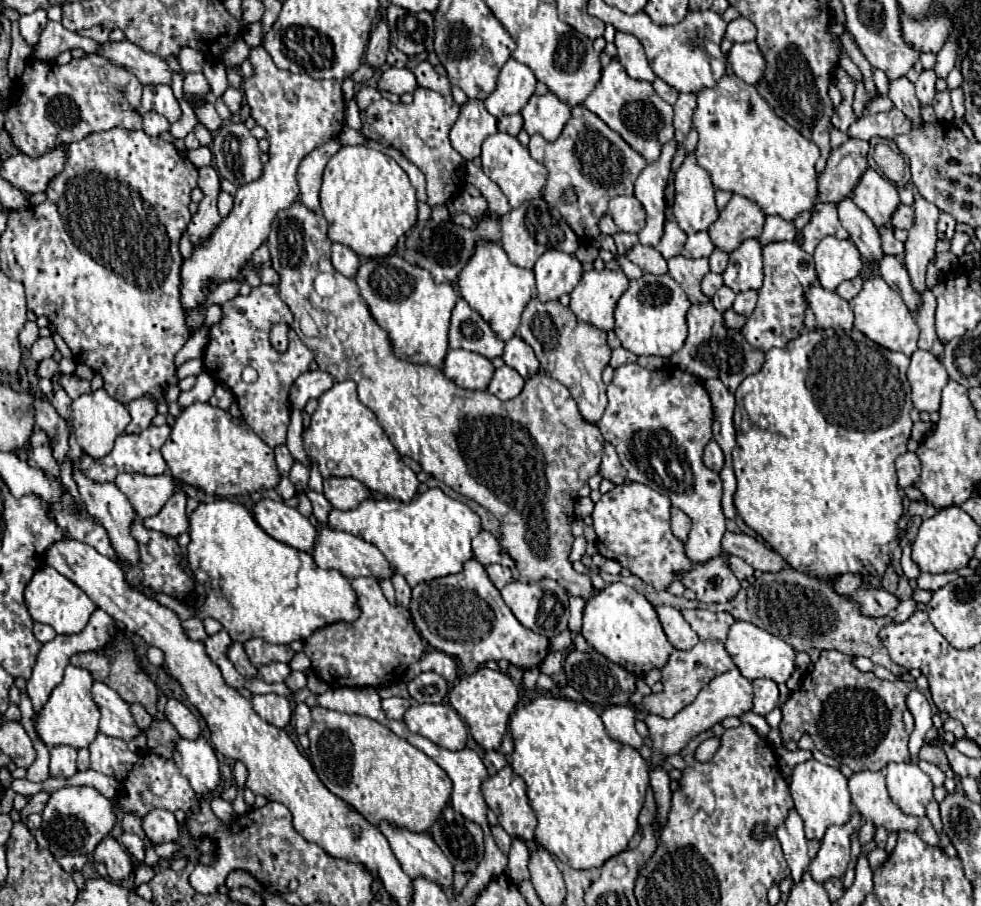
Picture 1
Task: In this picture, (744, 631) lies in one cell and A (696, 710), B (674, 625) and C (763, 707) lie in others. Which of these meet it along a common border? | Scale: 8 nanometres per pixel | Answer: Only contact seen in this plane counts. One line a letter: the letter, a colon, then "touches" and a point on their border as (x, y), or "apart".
A: touches (742, 674)
B: apart
C: touches (766, 678)

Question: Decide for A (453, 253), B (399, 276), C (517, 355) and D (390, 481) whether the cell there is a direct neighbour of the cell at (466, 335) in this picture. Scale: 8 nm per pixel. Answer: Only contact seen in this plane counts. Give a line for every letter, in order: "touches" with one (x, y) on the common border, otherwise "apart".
A: apart
B: touches (449, 323)
C: touches (503, 348)
D: apart

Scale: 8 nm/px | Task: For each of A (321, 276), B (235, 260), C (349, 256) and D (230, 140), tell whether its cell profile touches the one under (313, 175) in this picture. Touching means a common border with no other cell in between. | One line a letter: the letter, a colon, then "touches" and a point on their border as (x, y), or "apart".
A: touches (307, 207)
B: touches (303, 159)
C: apart
D: apart

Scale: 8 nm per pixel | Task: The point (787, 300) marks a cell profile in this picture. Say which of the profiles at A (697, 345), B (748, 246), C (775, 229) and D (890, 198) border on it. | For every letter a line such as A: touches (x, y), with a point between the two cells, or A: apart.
A: touches (750, 343)
B: touches (763, 267)
C: touches (778, 241)
D: apart

